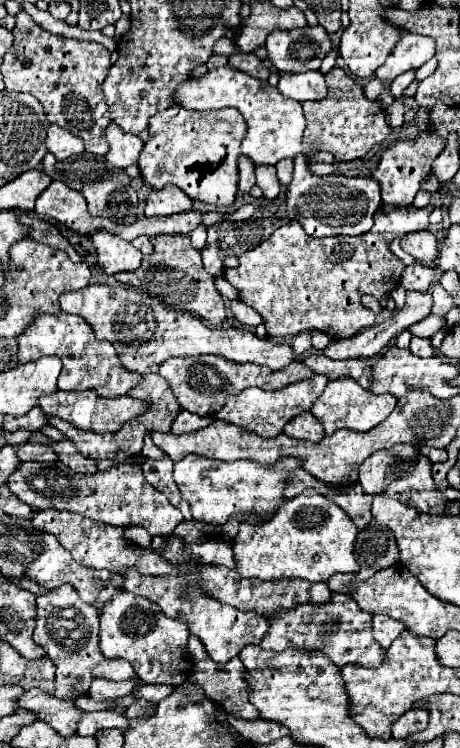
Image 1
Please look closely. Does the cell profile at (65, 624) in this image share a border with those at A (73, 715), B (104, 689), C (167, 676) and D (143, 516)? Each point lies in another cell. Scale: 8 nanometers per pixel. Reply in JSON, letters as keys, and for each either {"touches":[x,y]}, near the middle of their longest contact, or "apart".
{"A":{"touches":[60,697]},"B":{"touches":[117,681]},"C":{"touches":[114,658]},"D":"apart"}

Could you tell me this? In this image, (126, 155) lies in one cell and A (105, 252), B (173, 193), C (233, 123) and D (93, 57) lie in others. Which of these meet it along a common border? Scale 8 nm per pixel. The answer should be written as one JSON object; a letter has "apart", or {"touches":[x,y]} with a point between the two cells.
{"A":"apart","B":"apart","C":{"touches":[139,153]},"D":{"touches":[106,139]}}

